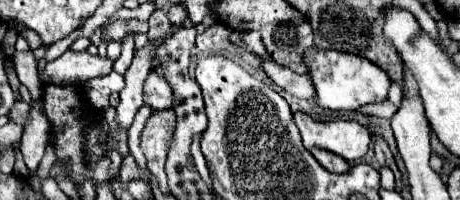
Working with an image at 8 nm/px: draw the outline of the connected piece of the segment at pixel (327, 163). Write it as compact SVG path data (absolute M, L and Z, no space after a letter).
M315 148L315 152L311 152L315 158L317 158L317 162L323 166L323 168L327 168L329 172L335 172L335 174L341 174L341 172L347 172L349 170L349 162L347 160L343 160L343 158L339 158L339 156L331 156L331 152L323 152L321 148Z

